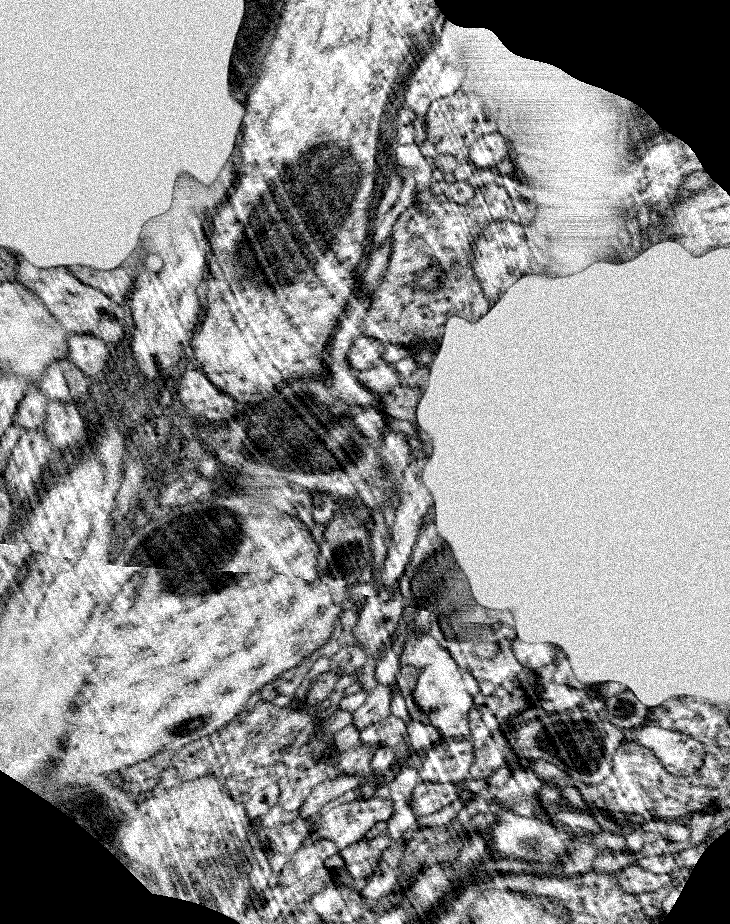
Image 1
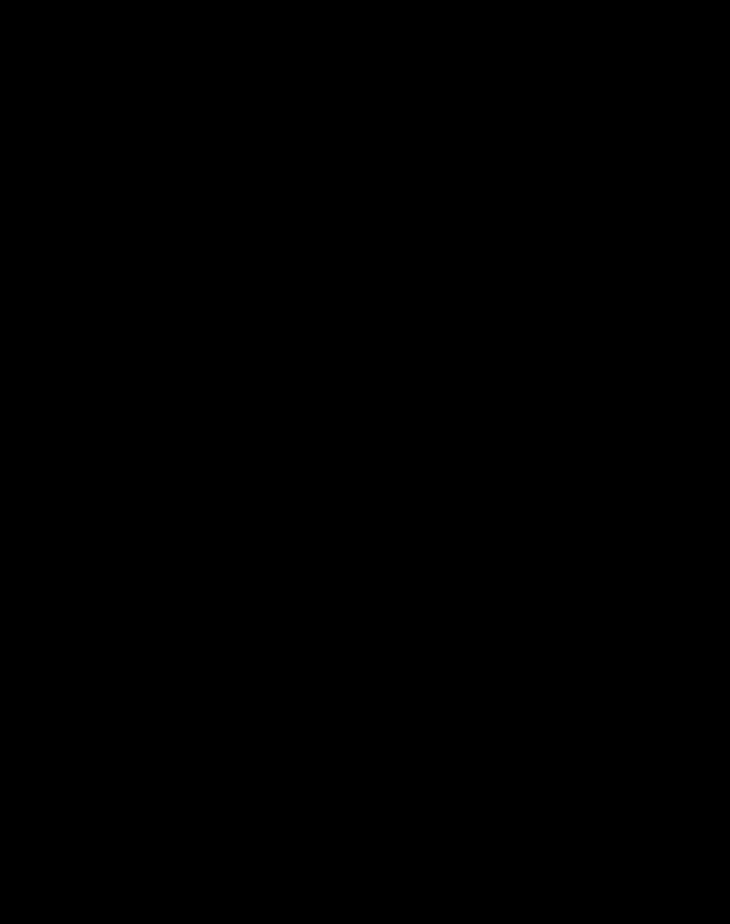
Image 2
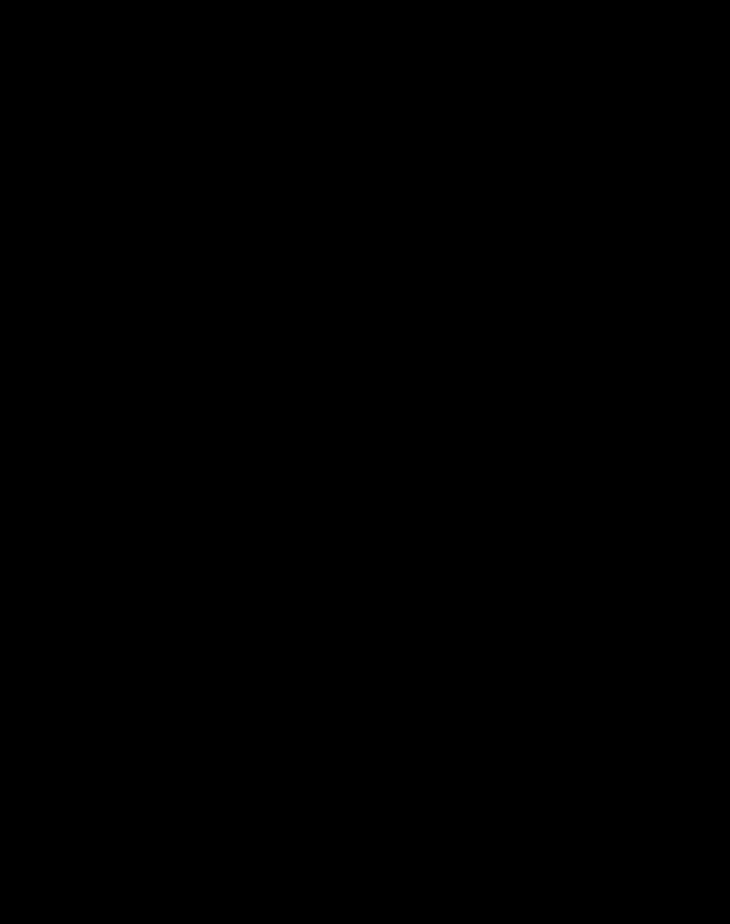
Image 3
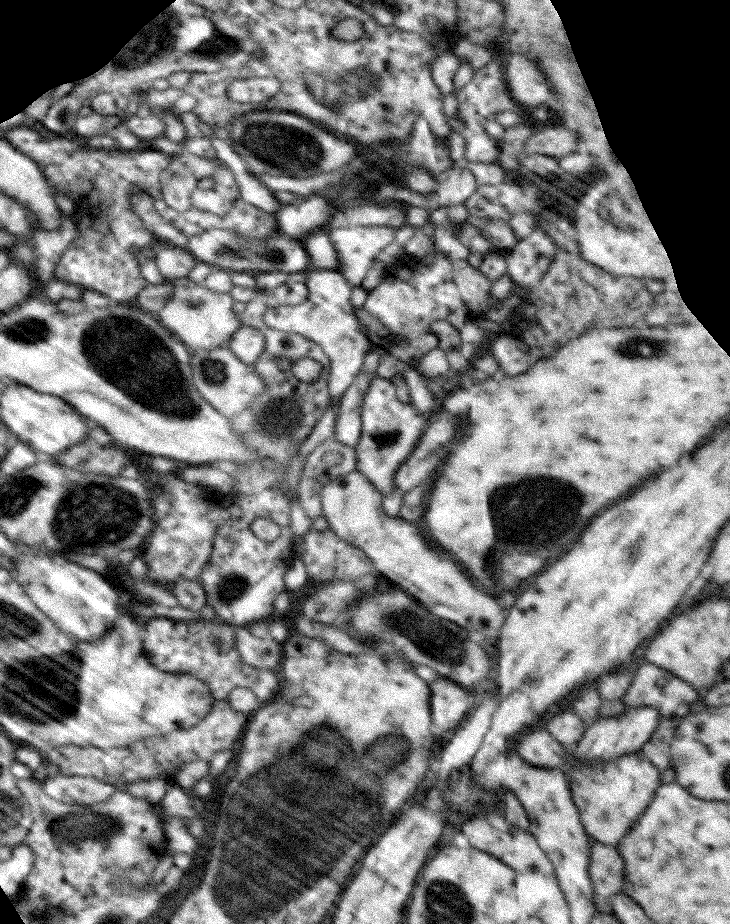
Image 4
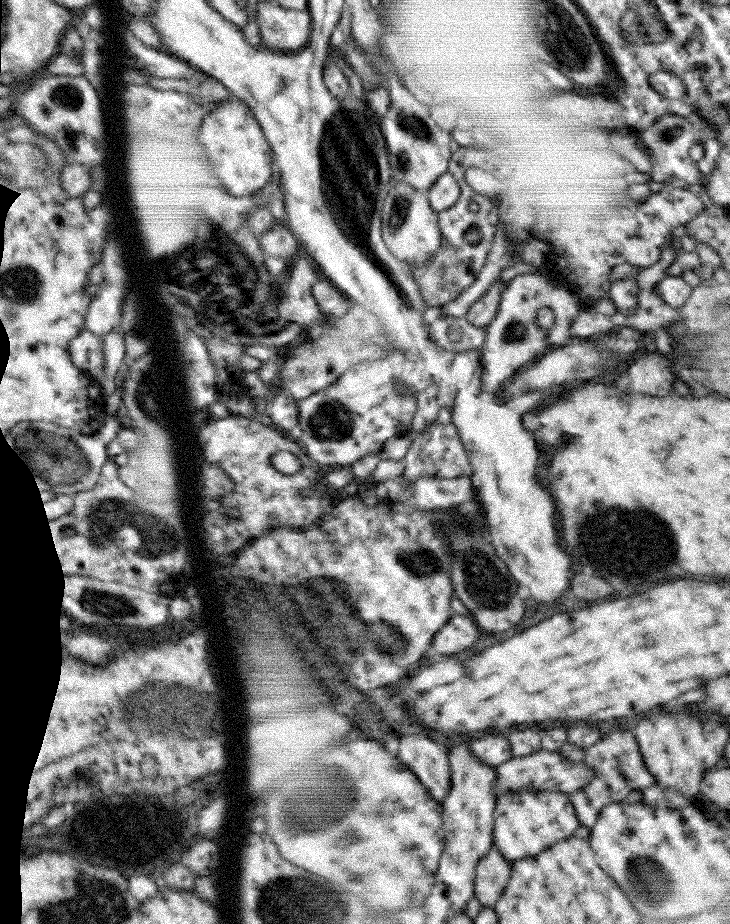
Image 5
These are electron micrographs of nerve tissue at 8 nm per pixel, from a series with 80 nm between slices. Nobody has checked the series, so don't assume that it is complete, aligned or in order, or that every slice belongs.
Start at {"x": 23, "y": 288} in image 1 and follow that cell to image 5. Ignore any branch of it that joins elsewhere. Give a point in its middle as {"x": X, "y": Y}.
{"x": 526, "y": 821}

